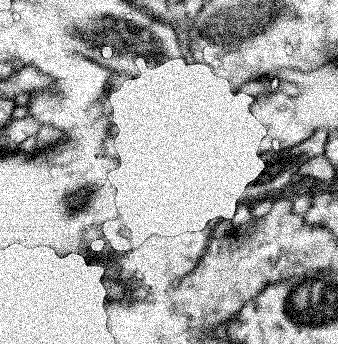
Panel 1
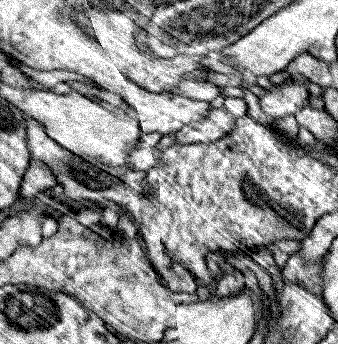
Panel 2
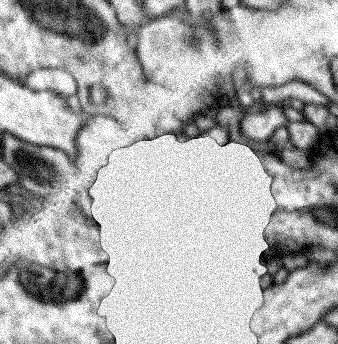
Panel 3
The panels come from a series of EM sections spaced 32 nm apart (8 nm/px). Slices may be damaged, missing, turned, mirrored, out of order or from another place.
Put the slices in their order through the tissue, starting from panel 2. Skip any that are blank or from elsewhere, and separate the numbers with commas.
2, 1, 3

